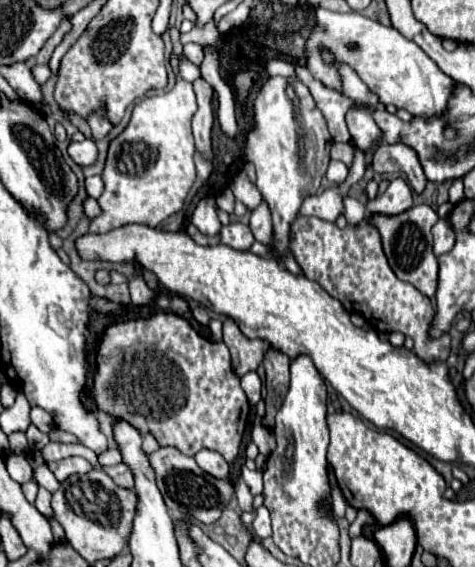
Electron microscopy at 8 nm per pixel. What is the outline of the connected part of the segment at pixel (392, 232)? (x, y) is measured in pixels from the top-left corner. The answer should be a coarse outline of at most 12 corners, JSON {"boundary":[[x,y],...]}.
{"boundary":[[429,205],[373,215],[401,281],[435,297],[439,261]]}

